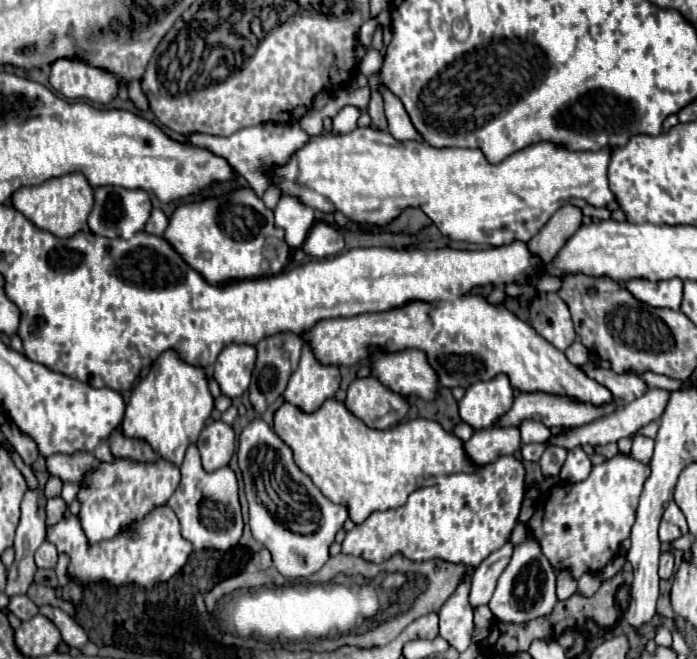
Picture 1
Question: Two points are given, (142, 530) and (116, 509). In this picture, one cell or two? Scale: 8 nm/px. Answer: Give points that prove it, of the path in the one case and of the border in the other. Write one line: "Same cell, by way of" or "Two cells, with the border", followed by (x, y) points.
Two cells, with the border (79, 516), (88, 540), (95, 544), (102, 540), (114, 538), (120, 530), (130, 527), (135, 521), (141, 520), (150, 510), (167, 505)

